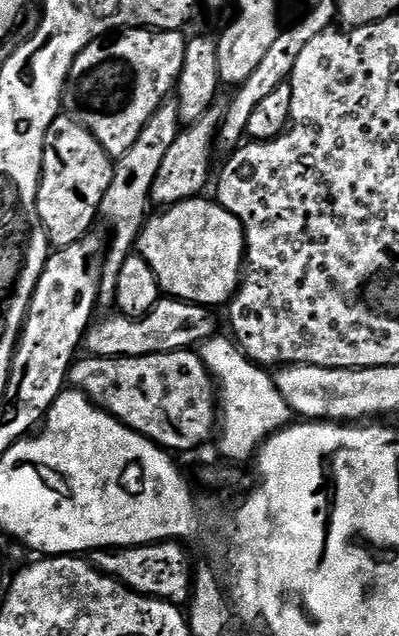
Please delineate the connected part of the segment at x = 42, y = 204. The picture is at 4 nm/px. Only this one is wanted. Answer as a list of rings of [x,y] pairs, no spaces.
[[[58,116],[47,128],[45,155],[41,165],[41,183],[37,193],[37,211],[49,233],[50,247],[75,244],[94,229],[101,212],[103,192],[111,184],[114,159],[74,118]]]

